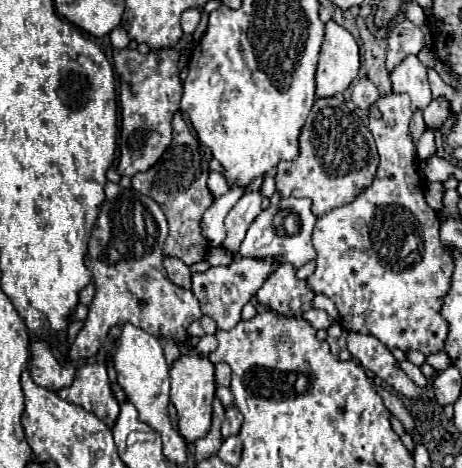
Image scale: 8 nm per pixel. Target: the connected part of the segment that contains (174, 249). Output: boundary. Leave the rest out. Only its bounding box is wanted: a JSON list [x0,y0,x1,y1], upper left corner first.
[132,112,214,266]

